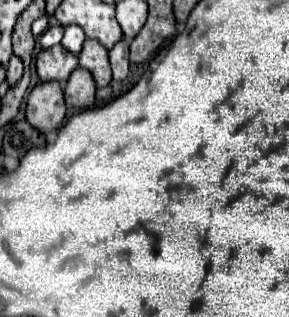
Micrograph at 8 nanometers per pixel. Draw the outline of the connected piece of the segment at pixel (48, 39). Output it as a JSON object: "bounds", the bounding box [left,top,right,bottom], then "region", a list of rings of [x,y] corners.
{"bounds":[40,25,64,49],"region":[[[62,25],[48,27],[48,29],[42,33],[42,37],[40,37],[40,43],[42,43],[42,47],[44,47],[44,49],[48,49],[48,47],[54,47],[54,45],[58,45],[58,43],[62,41],[62,35],[64,35],[64,27],[62,27]]]}

